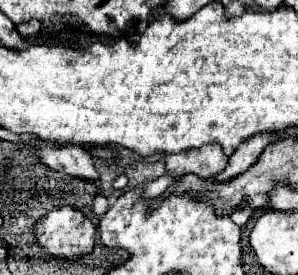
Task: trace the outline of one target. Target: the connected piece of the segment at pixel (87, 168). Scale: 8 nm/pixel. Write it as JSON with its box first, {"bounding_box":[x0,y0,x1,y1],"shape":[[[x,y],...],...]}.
{"bounding_box":[35,140,99,182],"shape":[[[39,140],[35,144],[35,148],[41,156],[41,162],[45,162],[49,168],[65,172],[73,178],[83,178],[83,180],[89,180],[89,182],[97,182],[99,174],[95,170],[93,158],[81,146],[69,144],[69,146],[57,148],[55,144]]]}

